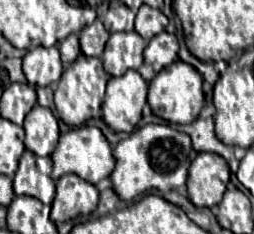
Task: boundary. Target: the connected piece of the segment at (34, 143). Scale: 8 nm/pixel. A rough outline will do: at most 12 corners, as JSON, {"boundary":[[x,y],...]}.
{"boundary":[[37,104],[25,116],[25,150],[51,158],[59,140],[53,112]]}

